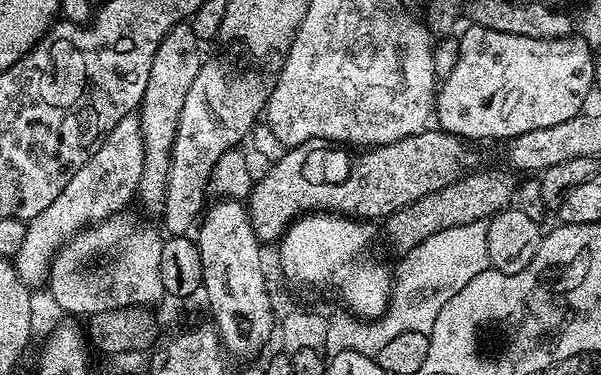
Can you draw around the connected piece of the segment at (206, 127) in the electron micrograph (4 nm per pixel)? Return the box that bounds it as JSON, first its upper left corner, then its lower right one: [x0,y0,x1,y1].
[163,62,270,237]

